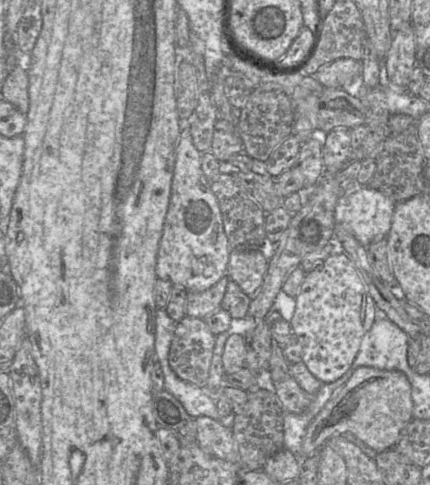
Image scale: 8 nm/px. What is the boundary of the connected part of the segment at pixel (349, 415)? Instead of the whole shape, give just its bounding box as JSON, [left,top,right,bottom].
[300,366,413,459]

